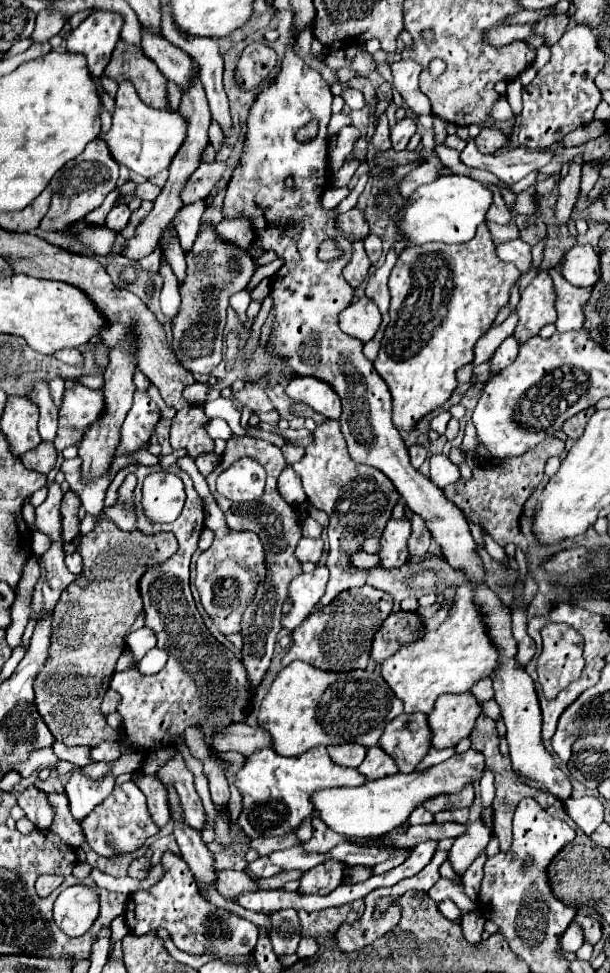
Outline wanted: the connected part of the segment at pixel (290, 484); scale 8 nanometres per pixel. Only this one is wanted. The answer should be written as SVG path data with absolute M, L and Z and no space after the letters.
M291 466L286 467L279 476L277 489L280 495L283 495L283 499L293 507L299 507L307 501L301 478Z

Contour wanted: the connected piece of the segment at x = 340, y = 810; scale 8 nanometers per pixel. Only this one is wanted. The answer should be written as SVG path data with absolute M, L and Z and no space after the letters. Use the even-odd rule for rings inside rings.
M467 749L465 753L457 753L451 759L427 769L427 771L413 771L413 773L397 773L397 775L387 775L383 779L377 781L369 781L365 785L359 787L335 787L335 789L323 789L317 791L313 795L313 805L319 811L319 817L337 833L349 835L349 837L381 837L393 829L397 829L399 825L403 825L411 811L415 809L415 805L423 805L427 799L433 799L437 795L449 795L449 793L457 793L461 791L467 783L477 783L485 773L485 759L481 751L475 749Z

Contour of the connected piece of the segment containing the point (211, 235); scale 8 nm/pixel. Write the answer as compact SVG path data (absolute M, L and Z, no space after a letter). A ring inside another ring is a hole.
M211 225L201 227L199 239L191 247L191 251L185 253L185 259L187 259L187 277L179 285L181 307L171 321L173 323L171 347L175 357L187 371L209 375L223 359L223 335L225 335L229 297L247 287L257 265L253 257L241 247L229 247L229 243L223 243L215 227Z

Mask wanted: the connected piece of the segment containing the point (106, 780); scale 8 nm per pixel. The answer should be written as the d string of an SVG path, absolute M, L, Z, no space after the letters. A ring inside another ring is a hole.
M73 773L65 785L71 815L77 821L83 821L99 803L103 803L103 799L107 799L107 795L111 795L113 787L115 779L111 775L93 781L81 773Z

